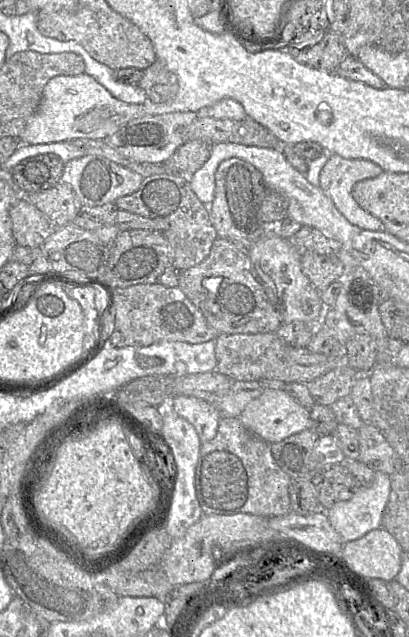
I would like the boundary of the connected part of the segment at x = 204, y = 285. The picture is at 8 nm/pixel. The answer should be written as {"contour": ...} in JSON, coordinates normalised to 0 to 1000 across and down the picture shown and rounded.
{"contour":[[[533,372],[499,410],[440,430],[435,451],[487,484],[506,509],[531,524],[670,523],[692,509],[653,460],[611,427],[606,388]]]}

